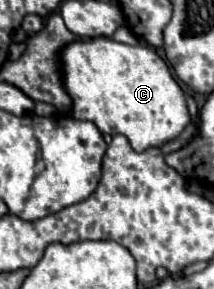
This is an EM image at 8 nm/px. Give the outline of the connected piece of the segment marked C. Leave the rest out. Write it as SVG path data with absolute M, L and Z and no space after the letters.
M106 37L76 41L62 49L64 87L74 101L72 117L92 121L106 135L126 135L136 151L174 141L190 123L186 95L168 65L146 45L124 45Z

